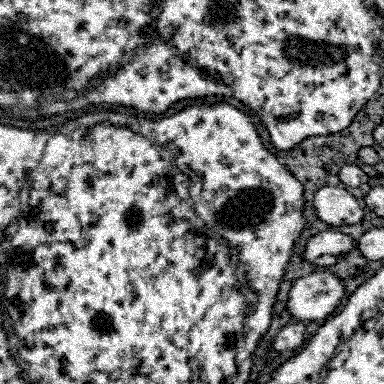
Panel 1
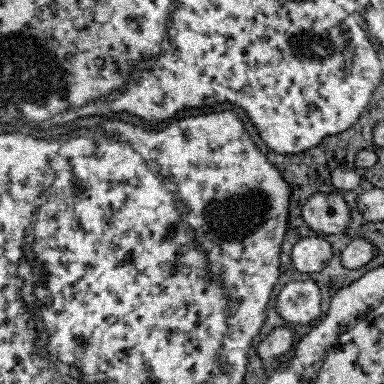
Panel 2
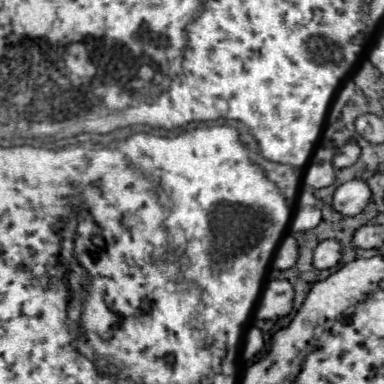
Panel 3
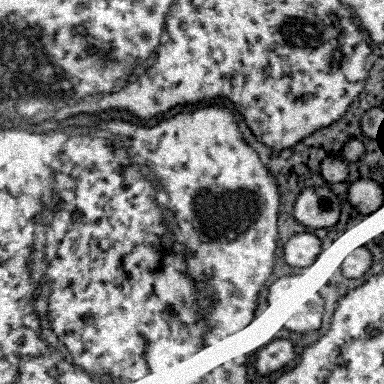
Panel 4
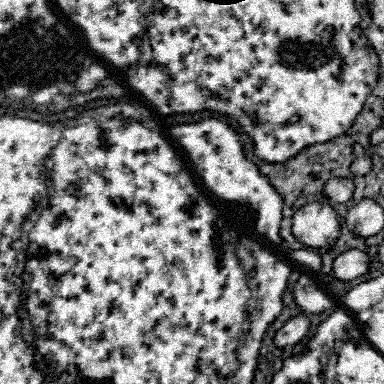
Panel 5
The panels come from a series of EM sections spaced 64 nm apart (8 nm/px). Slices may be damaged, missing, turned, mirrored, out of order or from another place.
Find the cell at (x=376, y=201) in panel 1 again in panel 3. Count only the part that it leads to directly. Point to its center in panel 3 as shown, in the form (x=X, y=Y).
(x=352, y=197)

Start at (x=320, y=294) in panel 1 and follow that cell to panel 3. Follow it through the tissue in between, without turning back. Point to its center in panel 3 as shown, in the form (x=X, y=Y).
(x=271, y=299)

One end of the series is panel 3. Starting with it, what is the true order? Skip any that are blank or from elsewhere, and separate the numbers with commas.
3, 4, 2, 5, 1

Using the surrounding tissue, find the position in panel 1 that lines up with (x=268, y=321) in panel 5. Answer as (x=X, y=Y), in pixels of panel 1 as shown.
(x=255, y=331)

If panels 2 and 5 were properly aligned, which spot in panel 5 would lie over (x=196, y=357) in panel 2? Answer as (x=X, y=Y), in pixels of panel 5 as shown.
(x=202, y=351)

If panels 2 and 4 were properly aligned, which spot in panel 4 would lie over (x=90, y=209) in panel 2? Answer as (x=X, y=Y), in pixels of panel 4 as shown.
(x=83, y=200)

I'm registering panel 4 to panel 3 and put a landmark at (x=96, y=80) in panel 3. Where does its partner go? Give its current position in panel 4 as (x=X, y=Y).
(x=80, y=69)

